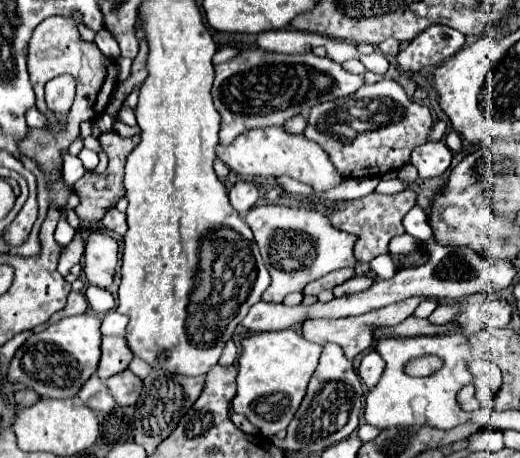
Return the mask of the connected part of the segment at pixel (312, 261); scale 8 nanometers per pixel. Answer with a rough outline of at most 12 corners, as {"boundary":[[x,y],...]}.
{"boundary":[[256,205],[254,231],[282,303],[356,265],[358,237],[316,209]]}

